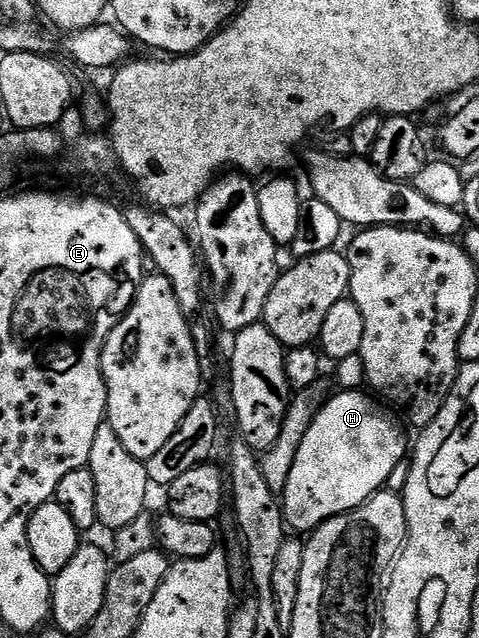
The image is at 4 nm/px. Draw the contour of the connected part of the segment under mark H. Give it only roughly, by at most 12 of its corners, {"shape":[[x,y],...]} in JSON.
{"shape":[[345,390],[281,495],[292,531],[365,504],[408,457],[400,419]]}

